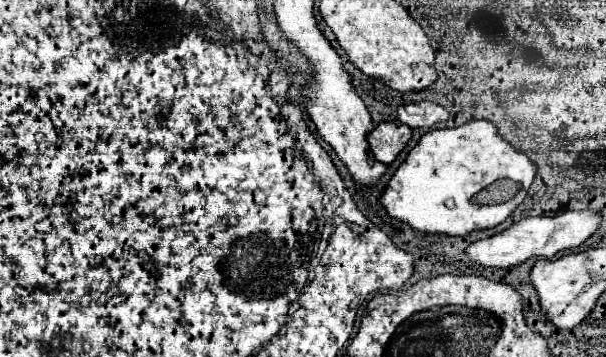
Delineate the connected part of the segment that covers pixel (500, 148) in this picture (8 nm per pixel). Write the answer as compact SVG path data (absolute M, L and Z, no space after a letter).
M469 121L455 129L427 131L389 179L379 203L389 217L421 233L467 235L503 223L525 199L535 163L497 135L493 123Z

